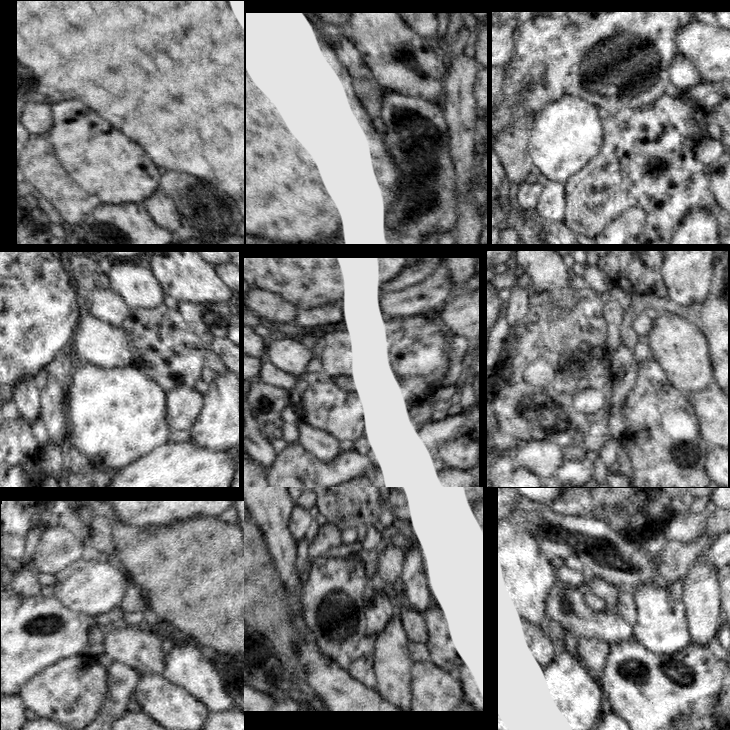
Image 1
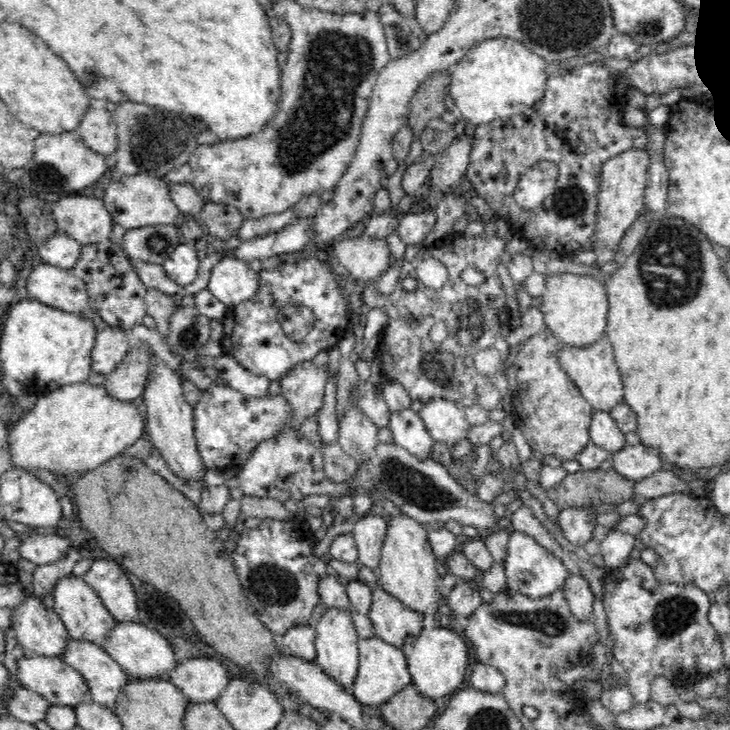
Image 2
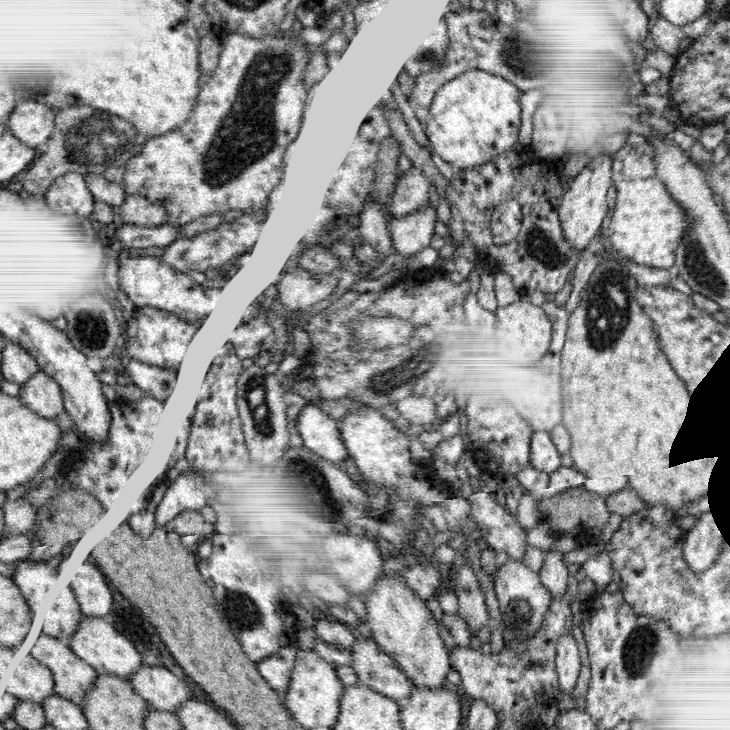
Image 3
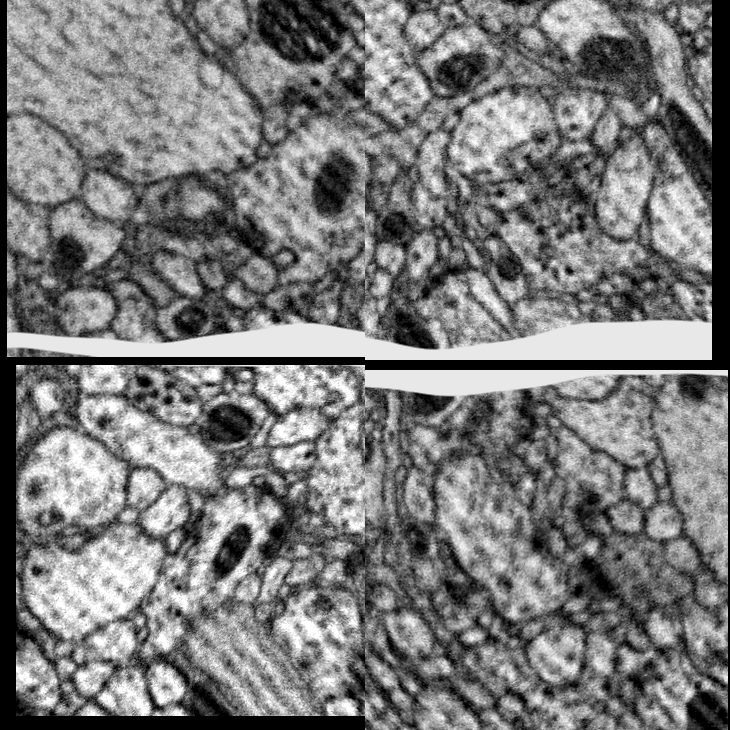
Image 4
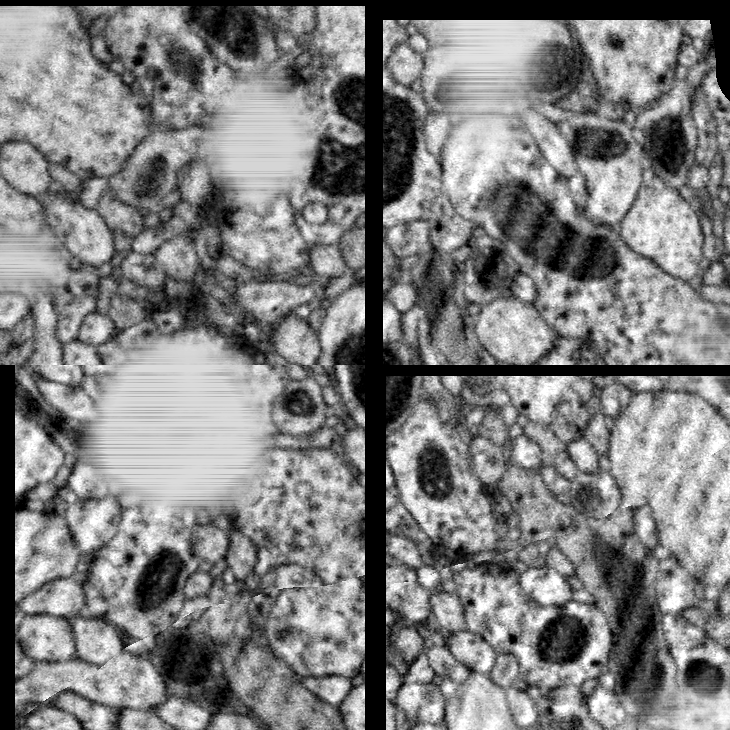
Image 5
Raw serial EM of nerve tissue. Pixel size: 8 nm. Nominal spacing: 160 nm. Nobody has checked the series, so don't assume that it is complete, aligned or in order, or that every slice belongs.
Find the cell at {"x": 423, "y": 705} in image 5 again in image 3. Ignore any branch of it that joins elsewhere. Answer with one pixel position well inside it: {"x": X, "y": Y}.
{"x": 378, "y": 672}

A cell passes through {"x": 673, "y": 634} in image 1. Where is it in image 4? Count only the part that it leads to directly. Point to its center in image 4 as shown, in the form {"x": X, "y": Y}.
{"x": 557, "y": 652}

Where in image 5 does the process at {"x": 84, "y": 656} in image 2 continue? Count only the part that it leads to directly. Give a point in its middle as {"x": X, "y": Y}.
{"x": 97, "y": 719}

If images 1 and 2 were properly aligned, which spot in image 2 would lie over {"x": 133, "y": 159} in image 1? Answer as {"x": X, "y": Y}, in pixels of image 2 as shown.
{"x": 84, "y": 90}

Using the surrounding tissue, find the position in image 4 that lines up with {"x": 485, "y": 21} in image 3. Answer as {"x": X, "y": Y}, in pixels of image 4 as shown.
{"x": 507, "y": 35}

